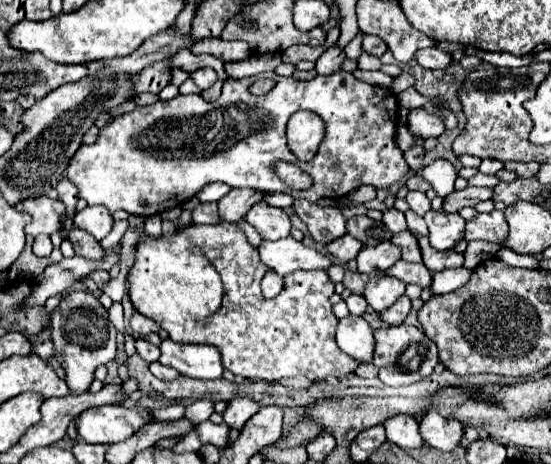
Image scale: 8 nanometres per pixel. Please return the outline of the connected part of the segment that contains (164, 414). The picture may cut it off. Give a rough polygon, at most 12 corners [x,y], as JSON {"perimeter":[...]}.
{"perimeter":[[173,404],[155,409],[159,421],[175,421],[184,417],[185,407]]}

